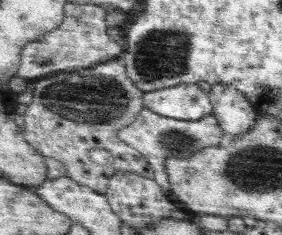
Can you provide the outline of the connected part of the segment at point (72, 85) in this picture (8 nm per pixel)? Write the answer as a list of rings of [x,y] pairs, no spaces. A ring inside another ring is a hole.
[[[121,57],[97,67],[81,68],[81,71],[59,71],[51,79],[41,79],[33,85],[33,98],[27,104],[23,123],[26,141],[43,157],[62,162],[73,181],[100,194],[105,193],[110,177],[117,172],[136,173],[153,180],[154,171],[149,162],[116,134],[131,125],[144,108],[142,95],[127,75]],[[93,149],[105,149],[113,156],[113,164],[93,162],[89,157]]]

